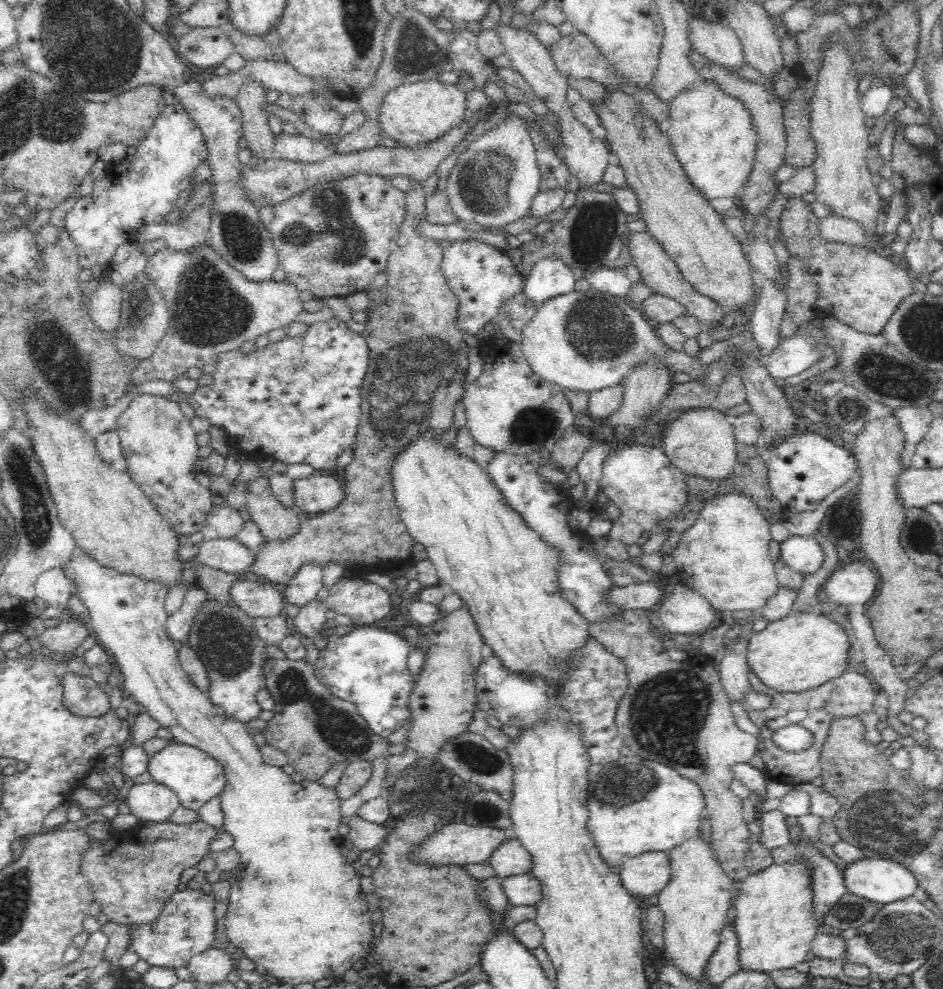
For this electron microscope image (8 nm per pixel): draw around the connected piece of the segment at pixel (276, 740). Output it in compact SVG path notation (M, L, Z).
M269 659L264 664L265 687L275 701L274 718L263 734L266 745L280 750L304 779L318 781L336 764L388 758L386 739L374 735L348 700L340 700L317 680L314 666L304 660Z

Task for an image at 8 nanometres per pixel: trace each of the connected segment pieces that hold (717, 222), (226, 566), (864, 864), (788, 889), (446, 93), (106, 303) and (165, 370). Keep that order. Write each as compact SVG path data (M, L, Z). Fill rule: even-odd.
M606 87L606 100L594 102L592 108L598 113L600 124L605 130L605 142L609 151L618 156L619 165L624 169L625 186L636 192L641 218L646 221L647 234L662 246L666 255L678 267L684 281L694 290L710 297L710 300L719 304L726 312L744 308L756 294L754 276L752 276L753 267L742 252L741 242L737 242L732 232L724 225L722 216L710 207L709 200L704 198L686 177L684 169L673 153L666 130L660 128L655 120L642 114L637 100L621 90L611 90Z
M218 538L202 541L195 559L208 568L238 576L249 570L254 557L255 552L242 546L237 538Z
M865 857L864 860L847 864L842 875L848 892L877 905L897 903L898 900L904 900L908 896L913 897L918 890L916 877L902 864L893 860Z
M794 861L784 864L772 864L757 873L750 873L741 880L741 888L735 892L732 907L736 917L734 931L738 937L738 956L741 970L770 972L779 969L795 968L805 962L812 948L812 940L818 934L818 921L813 915L812 873L810 865L804 861Z
M436 79L420 80L414 84L400 84L388 92L380 108L380 127L392 140L404 147L435 141L466 117L466 91L456 84L442 83Z
M100 284L89 299L89 315L99 330L112 334L120 326L123 294L114 284Z
M209 243L194 253L170 251L167 246L155 256L147 258L144 272L151 277L151 280L154 280L155 287L162 291L170 320L168 320L167 332L154 350L153 356L141 361L138 368L132 370L132 376L130 376L132 385L141 384L148 380L173 382L176 378L184 378L190 368L202 368L208 364L214 365L218 362L220 355L240 350L245 342L255 343L260 336L266 336L276 328L286 329L292 322L310 325L335 318L334 311L326 304L319 311L313 313L304 310L300 293L290 282L278 283L272 280L254 283L246 280L240 272L234 270L232 266L216 255Z

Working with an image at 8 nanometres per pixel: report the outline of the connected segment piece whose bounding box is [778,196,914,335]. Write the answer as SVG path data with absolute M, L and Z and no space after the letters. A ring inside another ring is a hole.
M787 197L786 208L779 219L778 232L782 234L782 241L786 243L788 253L798 257L807 265L807 272L811 272L811 278L818 284L817 314L834 317L858 332L882 335L882 330L886 328L894 310L900 306L906 296L914 292L913 276L908 272L907 267L885 252L873 253L859 246L826 241L818 233L820 220L814 215L811 206L808 206L803 198Z

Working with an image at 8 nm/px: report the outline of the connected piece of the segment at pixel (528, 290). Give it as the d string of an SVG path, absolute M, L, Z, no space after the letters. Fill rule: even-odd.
M548 256L536 262L530 276L524 280L524 297L540 306L555 296L565 295L575 290L572 269L562 259Z

